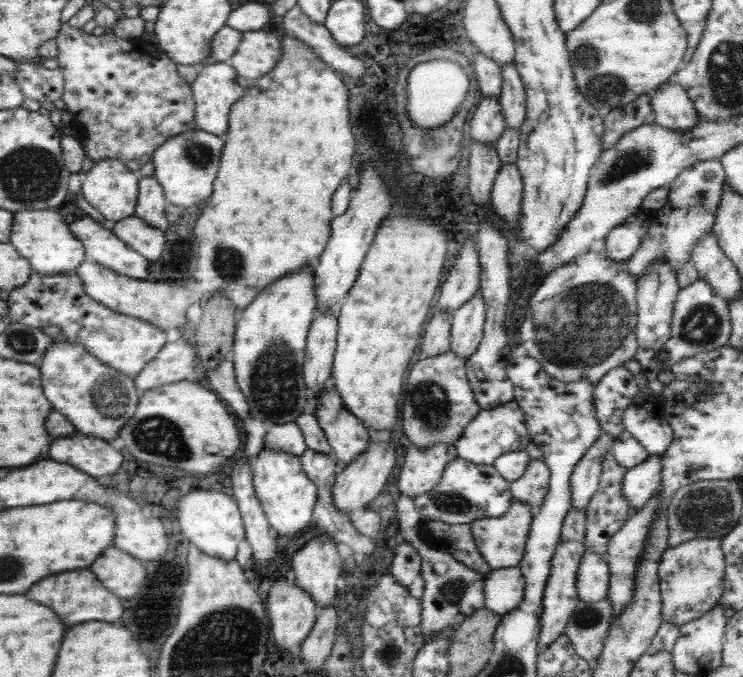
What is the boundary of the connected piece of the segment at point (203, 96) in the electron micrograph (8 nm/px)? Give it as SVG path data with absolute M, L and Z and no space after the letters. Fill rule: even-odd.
M217 62L198 68L197 78L190 85L195 102L194 123L196 123L196 129L224 137L228 128L232 104L243 98L246 93L246 86L243 82L238 82L238 79L240 76L236 73L236 69L226 63Z

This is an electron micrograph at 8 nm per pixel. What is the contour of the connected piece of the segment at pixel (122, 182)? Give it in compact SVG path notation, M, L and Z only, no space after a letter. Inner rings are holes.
M104 158L94 162L92 168L84 173L80 192L109 223L118 222L134 214L138 198L139 175L131 171L118 159Z

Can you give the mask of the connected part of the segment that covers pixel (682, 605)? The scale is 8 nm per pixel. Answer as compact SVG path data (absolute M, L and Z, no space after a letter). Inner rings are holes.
M718 537L695 538L684 541L674 547L668 546L658 568L659 586L662 600L662 620L680 628L706 612L718 606L718 600L723 594L725 578L725 556L721 549L721 539Z

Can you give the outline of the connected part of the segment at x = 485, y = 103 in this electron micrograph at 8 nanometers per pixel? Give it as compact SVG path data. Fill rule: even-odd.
M482 97L470 124L470 136L474 142L494 145L506 128L499 98Z

